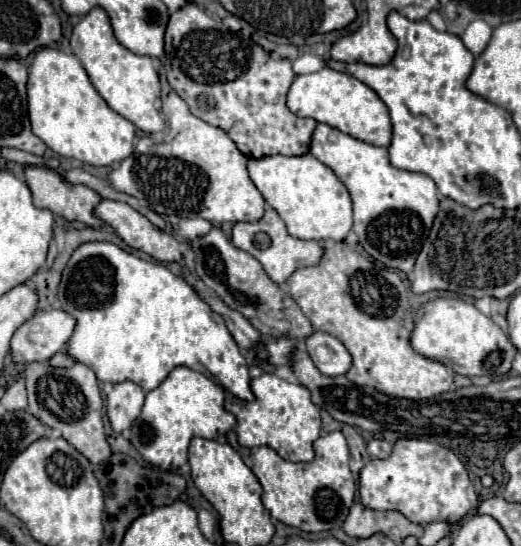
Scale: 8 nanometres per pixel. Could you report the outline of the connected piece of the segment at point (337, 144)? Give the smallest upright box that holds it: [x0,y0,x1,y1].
[309,123,439,273]

